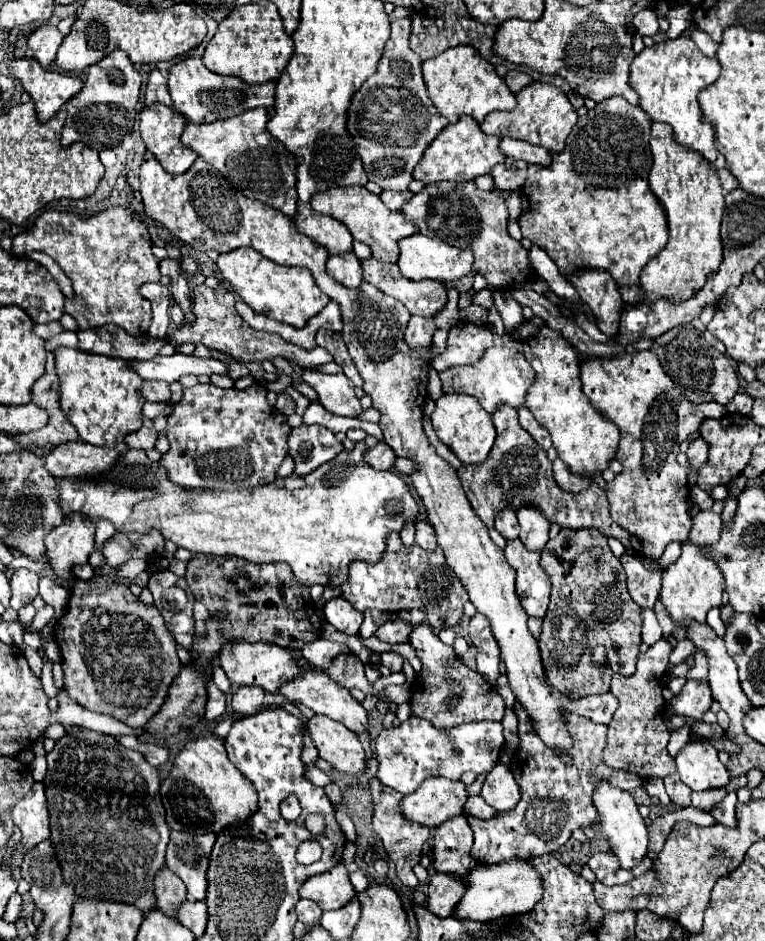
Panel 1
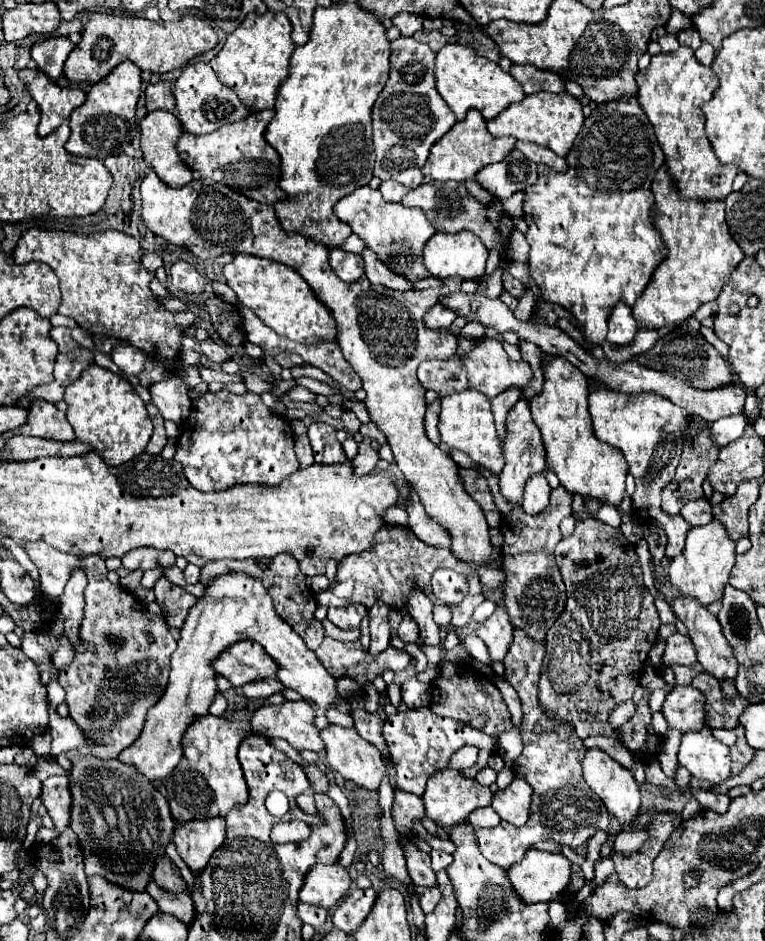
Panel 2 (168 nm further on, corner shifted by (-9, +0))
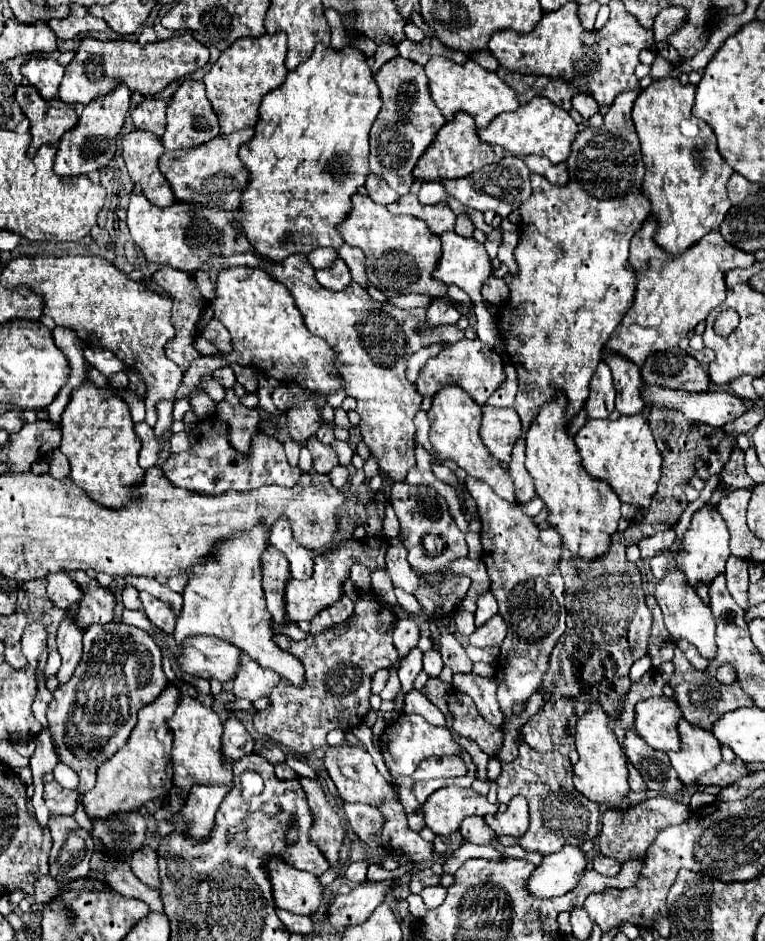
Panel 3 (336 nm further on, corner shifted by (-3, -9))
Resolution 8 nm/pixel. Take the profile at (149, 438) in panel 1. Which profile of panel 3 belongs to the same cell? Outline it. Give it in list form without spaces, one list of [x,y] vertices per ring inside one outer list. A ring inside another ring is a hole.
[[[136,423],[136,433],[142,439],[142,449],[140,449],[140,467],[142,469],[150,469],[156,465],[158,461],[158,441],[154,437],[154,431],[148,423]]]

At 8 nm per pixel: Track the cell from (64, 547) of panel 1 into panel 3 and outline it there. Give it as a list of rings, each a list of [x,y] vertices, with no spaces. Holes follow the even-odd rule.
[[[72,603],[66,609],[66,617],[60,621],[60,627],[58,627],[56,645],[62,655],[62,667],[58,669],[56,677],[60,683],[66,683],[66,679],[70,679],[82,655],[82,629],[76,625],[78,607],[80,607],[78,603]]]

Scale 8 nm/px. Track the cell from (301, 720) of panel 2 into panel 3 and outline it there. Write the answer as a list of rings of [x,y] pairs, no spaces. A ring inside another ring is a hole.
[[[360,597],[354,603],[350,621],[304,641],[294,641],[288,635],[278,635],[278,645],[292,655],[298,655],[306,667],[306,687],[294,691],[290,683],[280,681],[270,693],[272,705],[266,711],[254,713],[254,729],[260,737],[294,751],[298,757],[312,757],[316,749],[326,745],[326,735],[332,729],[352,729],[366,717],[370,709],[370,681],[376,671],[392,669],[400,657],[392,645],[392,629],[396,617],[392,609],[378,597]]]

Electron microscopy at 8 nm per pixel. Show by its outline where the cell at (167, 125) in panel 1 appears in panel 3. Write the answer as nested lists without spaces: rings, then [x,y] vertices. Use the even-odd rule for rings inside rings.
[[[134,129],[122,139],[122,157],[132,181],[142,193],[158,207],[168,207],[176,201],[168,179],[158,167],[158,159],[164,153],[160,137],[150,131]]]

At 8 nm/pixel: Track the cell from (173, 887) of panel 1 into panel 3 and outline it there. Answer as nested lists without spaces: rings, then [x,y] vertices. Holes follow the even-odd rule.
[[[146,845],[142,847],[142,851],[136,851],[134,859],[130,861],[132,865],[132,873],[142,881],[146,883],[148,887],[160,887],[160,875],[158,875],[158,855],[156,851]]]

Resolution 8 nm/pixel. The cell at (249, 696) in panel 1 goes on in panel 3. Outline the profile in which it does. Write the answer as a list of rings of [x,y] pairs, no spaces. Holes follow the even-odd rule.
[[[244,655],[242,671],[238,673],[238,679],[234,679],[232,693],[236,695],[236,699],[256,701],[256,699],[268,697],[276,685],[278,685],[278,675],[274,675],[274,671],[266,671],[258,667],[254,659]]]

